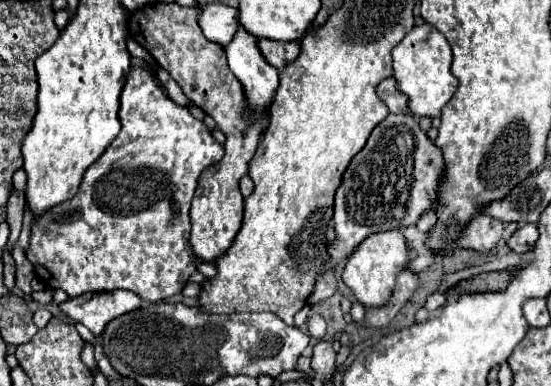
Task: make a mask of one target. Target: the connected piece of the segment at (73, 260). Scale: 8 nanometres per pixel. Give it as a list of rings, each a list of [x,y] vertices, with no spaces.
[[[133,67],[127,75],[121,93],[119,119],[123,125],[119,137],[115,137],[107,151],[85,171],[77,195],[47,209],[35,219],[25,255],[45,287],[63,289],[71,299],[81,293],[127,289],[145,301],[157,303],[179,295],[189,277],[197,271],[197,257],[189,245],[191,201],[201,173],[219,163],[225,149],[187,107],[181,107],[163,95],[149,69]]]

